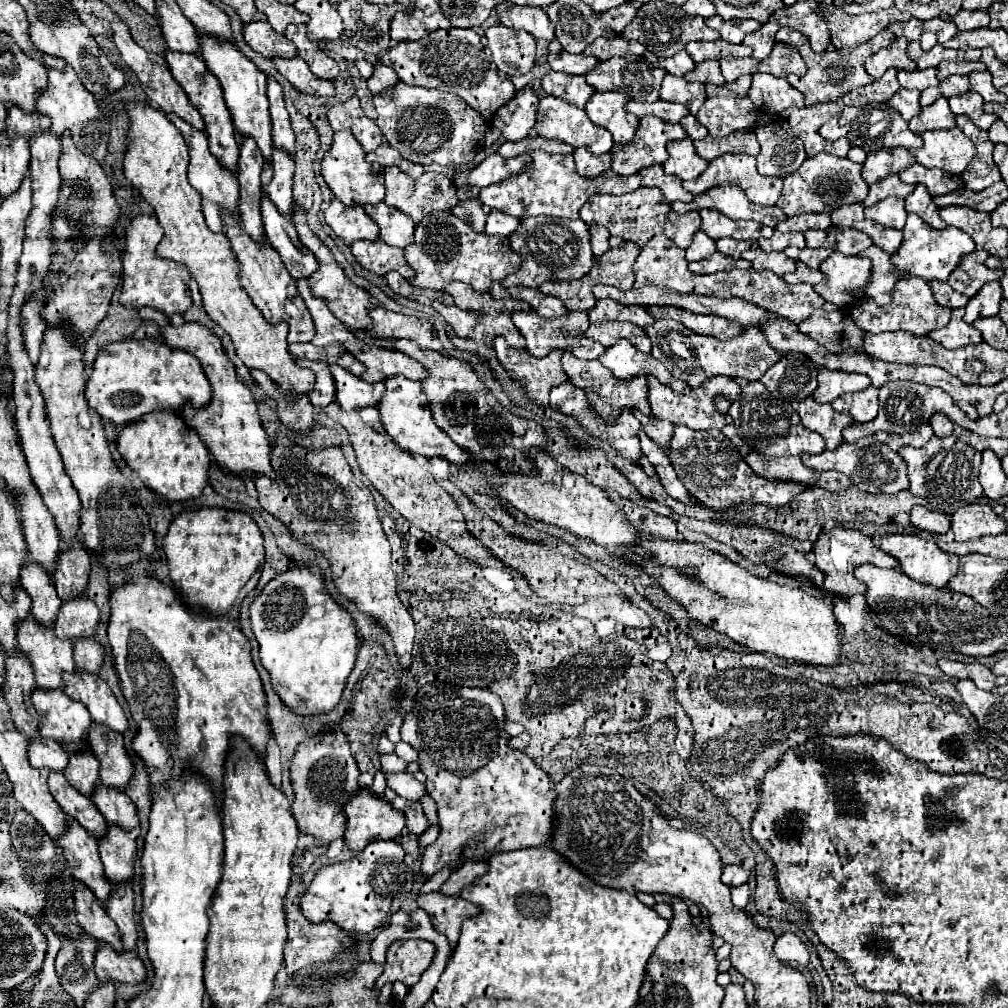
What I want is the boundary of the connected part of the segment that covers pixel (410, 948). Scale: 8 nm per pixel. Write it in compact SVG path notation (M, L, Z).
M423 939L395 941L387 951L383 979L401 981L411 987L421 979L421 973L431 965L433 955L435 955L435 945L431 941Z

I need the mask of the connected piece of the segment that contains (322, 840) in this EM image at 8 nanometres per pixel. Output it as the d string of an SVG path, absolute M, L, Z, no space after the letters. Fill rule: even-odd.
M341 731L315 735L297 747L291 761L291 785L295 799L291 813L299 831L315 837L317 845L327 845L345 833L345 803L359 791L359 767L351 755L349 741Z

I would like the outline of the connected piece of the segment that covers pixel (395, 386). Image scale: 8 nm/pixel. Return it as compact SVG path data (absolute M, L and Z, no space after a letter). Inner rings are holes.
M395 375L393 379L385 379L385 393L381 403L377 405L379 415L381 415L381 425L387 431L387 435L393 437L393 441L413 453L413 455L423 455L423 457L443 457L459 467L475 467L477 459L467 455L457 443L453 443L449 439L449 435L445 435L445 431L441 431L431 417L431 409L427 403L427 397L421 391L419 381L411 381L405 379L403 375Z

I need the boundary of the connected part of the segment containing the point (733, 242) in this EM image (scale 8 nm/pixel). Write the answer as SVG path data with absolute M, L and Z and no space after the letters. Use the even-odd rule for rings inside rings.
M731 237L717 239L717 251L723 253L723 255L729 255L733 259L739 259L745 249L755 249L755 247L757 247L755 241L737 241L737 239L731 239Z

